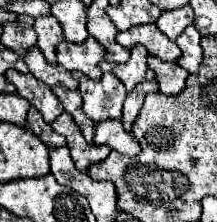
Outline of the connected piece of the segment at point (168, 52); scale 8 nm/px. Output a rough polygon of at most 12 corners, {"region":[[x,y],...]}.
{"region":[[155,24],[119,32],[125,48],[143,44],[151,56],[175,62],[179,46]]}

